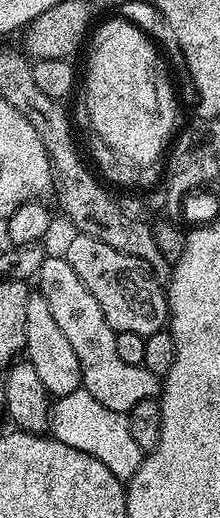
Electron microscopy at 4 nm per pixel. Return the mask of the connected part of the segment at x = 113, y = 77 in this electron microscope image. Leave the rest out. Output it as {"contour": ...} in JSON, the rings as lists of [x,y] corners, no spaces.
{"contour":[[[114,16],[96,30],[97,27],[92,31],[87,46],[89,67],[85,74],[83,70],[85,110],[93,125],[92,133],[105,141],[116,157],[136,168],[148,168],[152,162],[157,162],[160,158],[162,161],[178,129],[179,98],[175,86],[173,90],[169,74],[153,47],[154,39],[135,23]]]}

